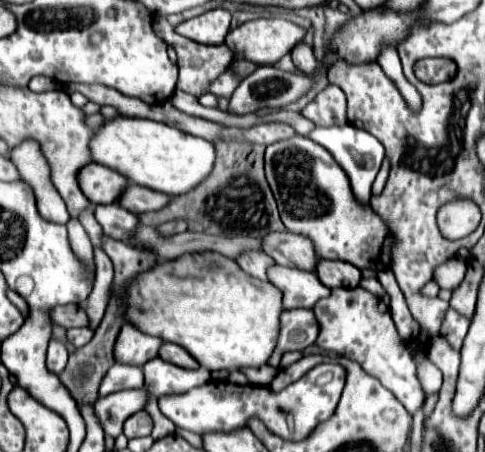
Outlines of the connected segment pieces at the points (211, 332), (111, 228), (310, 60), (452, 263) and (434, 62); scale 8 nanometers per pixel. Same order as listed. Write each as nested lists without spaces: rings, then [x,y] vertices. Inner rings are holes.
[[[185,254],[173,262],[155,264],[149,274],[139,274],[121,296],[127,304],[127,320],[147,334],[189,350],[209,372],[259,368],[267,364],[277,346],[281,290],[247,276],[235,260],[221,254]]]
[[[99,204],[95,206],[95,218],[103,226],[105,236],[115,240],[131,240],[135,238],[137,226],[141,224],[135,214],[129,214],[129,210],[121,210],[117,204]]]
[[[299,42],[299,46],[293,48],[291,56],[293,56],[295,66],[297,66],[301,72],[305,72],[305,74],[313,74],[313,72],[319,68],[319,62],[317,62],[313,50],[311,50],[305,42]]]
[[[453,258],[437,268],[435,270],[435,276],[433,280],[441,286],[441,288],[447,288],[447,290],[455,290],[461,280],[464,279],[467,271],[466,260],[459,260],[459,258]]]
[[[427,58],[415,64],[415,74],[427,84],[439,84],[455,74],[455,62],[449,58]]]

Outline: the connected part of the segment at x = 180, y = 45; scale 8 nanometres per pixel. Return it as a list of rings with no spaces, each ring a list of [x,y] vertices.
[[[157,16],[155,22],[153,22],[153,30],[155,34],[169,46],[173,46],[173,50],[177,52],[177,66],[179,66],[179,82],[177,82],[177,88],[183,90],[183,92],[189,92],[193,96],[201,96],[203,94],[203,88],[215,80],[223,70],[229,68],[229,64],[233,62],[233,52],[229,50],[229,46],[225,44],[219,44],[219,46],[207,46],[207,44],[199,44],[199,42],[193,42],[181,34],[177,34],[173,30],[173,26],[163,18],[163,16]]]

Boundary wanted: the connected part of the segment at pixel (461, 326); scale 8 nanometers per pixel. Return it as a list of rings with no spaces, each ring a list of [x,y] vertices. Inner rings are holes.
[[[449,308],[445,322],[441,326],[441,336],[447,339],[455,350],[459,350],[465,334],[467,334],[467,328],[469,328],[469,320],[465,316],[459,316],[453,308]]]

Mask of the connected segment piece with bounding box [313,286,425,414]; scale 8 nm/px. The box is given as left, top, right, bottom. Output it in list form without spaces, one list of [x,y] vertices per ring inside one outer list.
[[[361,286],[333,288],[331,296],[319,300],[313,312],[321,326],[317,338],[317,344],[321,348],[333,350],[339,356],[359,362],[367,374],[379,378],[381,384],[397,396],[397,400],[409,410],[409,414],[415,414],[423,406],[425,392],[421,382],[417,380],[415,364],[413,360],[409,360],[409,352],[401,346],[401,338],[393,324],[389,306],[379,296]]]

